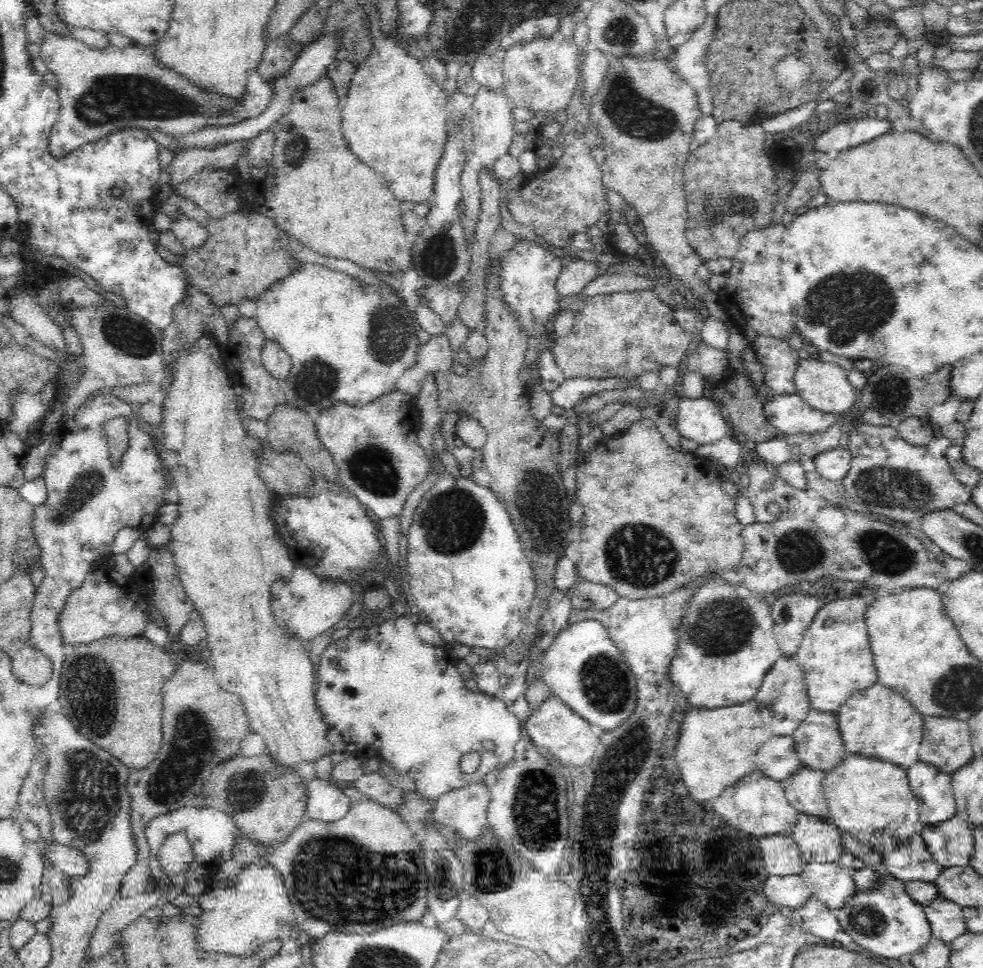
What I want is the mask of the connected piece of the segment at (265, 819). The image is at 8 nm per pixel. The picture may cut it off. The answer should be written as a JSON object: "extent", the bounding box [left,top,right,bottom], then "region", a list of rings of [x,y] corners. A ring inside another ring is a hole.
{"extent":[201,755,308,846],"region":[[[240,755],[226,762],[222,762],[213,771],[211,777],[204,783],[201,795],[206,798],[207,807],[224,812],[241,834],[257,840],[267,846],[272,843],[281,843],[292,834],[292,829],[298,827],[305,819],[307,805],[308,781],[300,777],[298,771],[286,767],[272,759],[270,755],[254,756],[251,758]]]}

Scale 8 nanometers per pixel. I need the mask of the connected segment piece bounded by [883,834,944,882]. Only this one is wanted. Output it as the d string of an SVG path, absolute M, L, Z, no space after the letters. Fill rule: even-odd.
M916 834L908 844L902 844L894 852L884 856L883 866L891 876L903 882L909 880L934 882L944 869L925 850L925 843L920 834Z

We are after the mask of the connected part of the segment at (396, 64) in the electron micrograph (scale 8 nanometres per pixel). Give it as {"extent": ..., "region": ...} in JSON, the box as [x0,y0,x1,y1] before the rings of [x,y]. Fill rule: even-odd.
{"extent":[340,40,451,203],"region":[[[384,40],[384,44],[376,44],[376,54],[372,56],[372,60],[368,60],[368,64],[360,64],[351,84],[346,106],[344,110],[340,110],[344,140],[348,140],[350,150],[358,156],[360,162],[368,164],[376,174],[384,176],[396,200],[424,203],[433,196],[435,172],[442,160],[450,132],[451,109],[446,106],[447,96],[442,85],[422,72],[418,60],[412,60],[412,56],[404,56],[404,52],[400,52],[396,44],[388,44],[388,40]]]}

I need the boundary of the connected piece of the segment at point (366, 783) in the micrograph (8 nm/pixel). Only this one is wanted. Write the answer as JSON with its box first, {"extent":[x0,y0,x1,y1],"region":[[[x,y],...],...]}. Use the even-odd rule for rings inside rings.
{"extent":[353,772,404,810],"region":[[[373,772],[364,774],[362,778],[355,780],[353,785],[362,792],[364,798],[396,810],[404,798],[404,792],[400,786],[392,786],[390,782],[392,780],[386,780],[378,772]]]}

